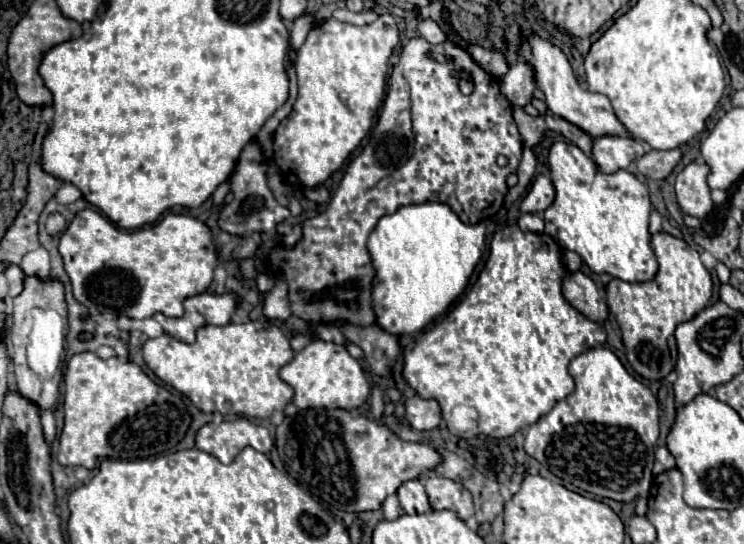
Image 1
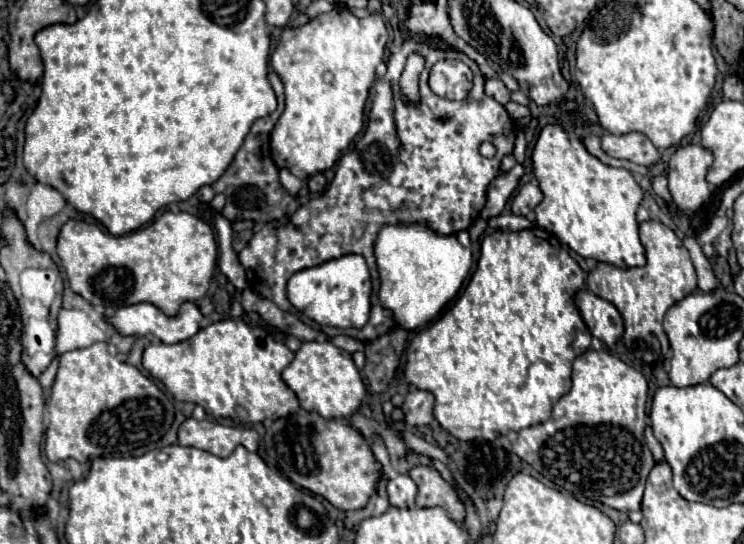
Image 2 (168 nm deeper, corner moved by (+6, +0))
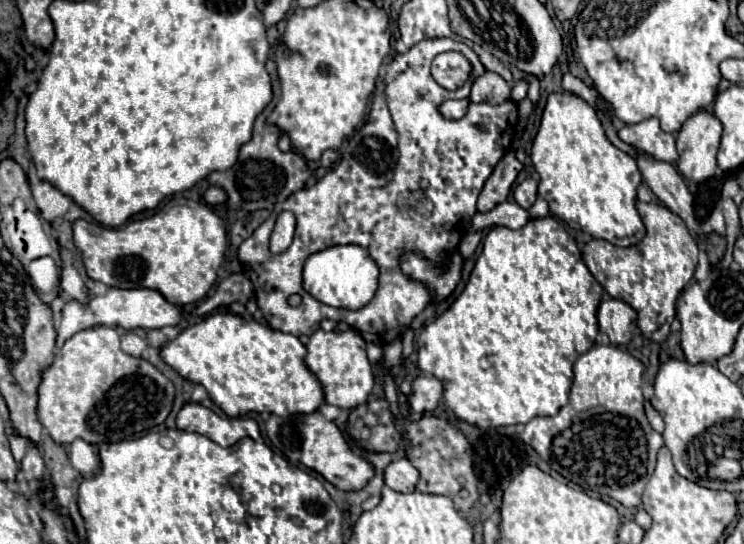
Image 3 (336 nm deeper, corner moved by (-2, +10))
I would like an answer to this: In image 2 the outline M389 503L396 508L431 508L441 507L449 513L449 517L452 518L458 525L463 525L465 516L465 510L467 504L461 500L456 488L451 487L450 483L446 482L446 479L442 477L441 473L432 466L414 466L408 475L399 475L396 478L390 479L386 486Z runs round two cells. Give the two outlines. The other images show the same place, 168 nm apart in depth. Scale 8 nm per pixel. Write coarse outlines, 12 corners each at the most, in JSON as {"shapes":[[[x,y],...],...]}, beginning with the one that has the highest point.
{"shapes":[[[432,466],[408,473],[416,507],[441,507],[463,525],[467,504]],[[409,475],[390,479],[391,506],[416,507],[418,488]]]}

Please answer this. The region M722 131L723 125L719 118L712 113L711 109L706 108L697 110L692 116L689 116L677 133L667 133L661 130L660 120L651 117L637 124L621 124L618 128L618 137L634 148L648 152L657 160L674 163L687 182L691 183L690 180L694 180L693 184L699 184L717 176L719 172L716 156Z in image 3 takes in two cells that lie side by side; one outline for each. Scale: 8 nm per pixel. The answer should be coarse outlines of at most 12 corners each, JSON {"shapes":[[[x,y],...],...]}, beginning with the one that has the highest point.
{"shapes":[[[697,110],[676,133],[676,169],[687,182],[717,176],[723,125]],[[658,118],[621,124],[623,142],[675,164],[676,133]]]}

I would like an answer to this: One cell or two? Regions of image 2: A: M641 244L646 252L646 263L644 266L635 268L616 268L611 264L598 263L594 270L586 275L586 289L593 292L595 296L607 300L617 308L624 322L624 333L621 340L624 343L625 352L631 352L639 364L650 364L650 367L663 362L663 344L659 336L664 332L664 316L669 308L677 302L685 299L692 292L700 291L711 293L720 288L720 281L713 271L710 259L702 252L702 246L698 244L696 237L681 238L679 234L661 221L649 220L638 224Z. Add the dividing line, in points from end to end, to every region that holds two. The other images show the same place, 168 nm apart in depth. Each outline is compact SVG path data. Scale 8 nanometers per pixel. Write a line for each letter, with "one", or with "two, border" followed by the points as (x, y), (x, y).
A: two, border (682, 238), (682, 244), (688, 251), (695, 270), (698, 288)

